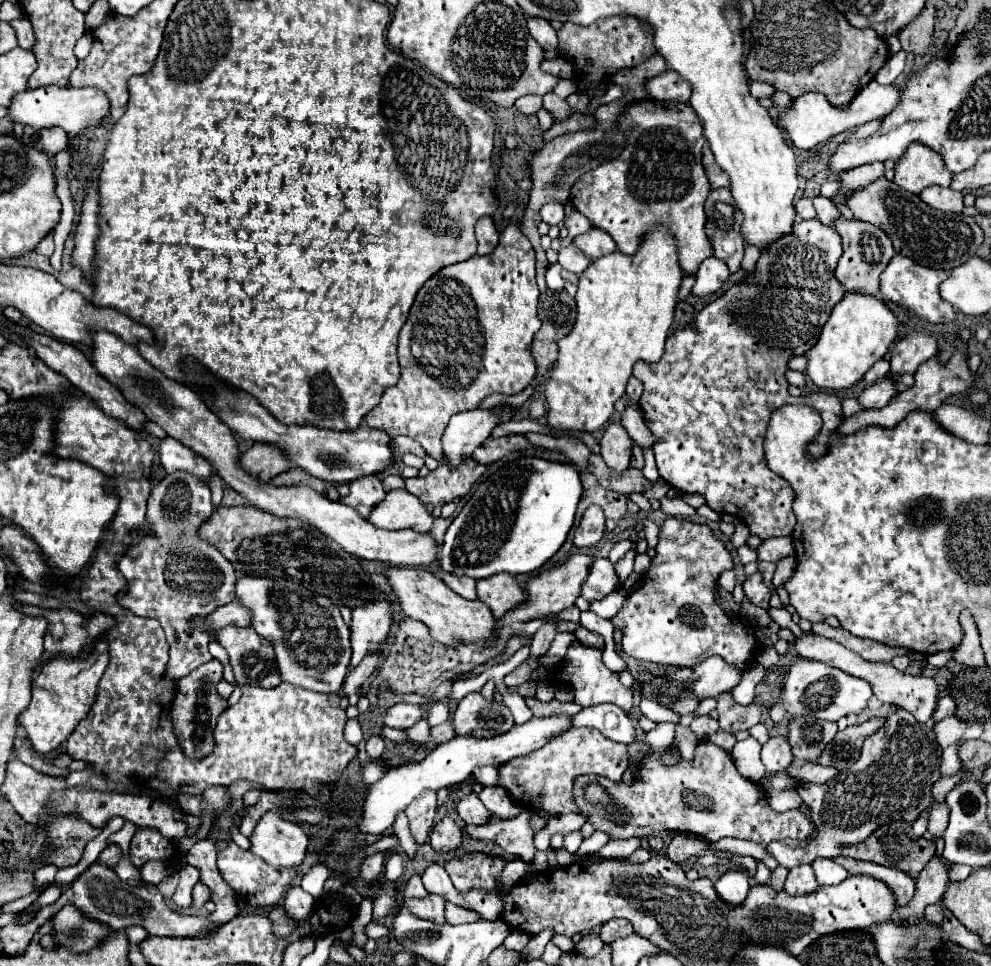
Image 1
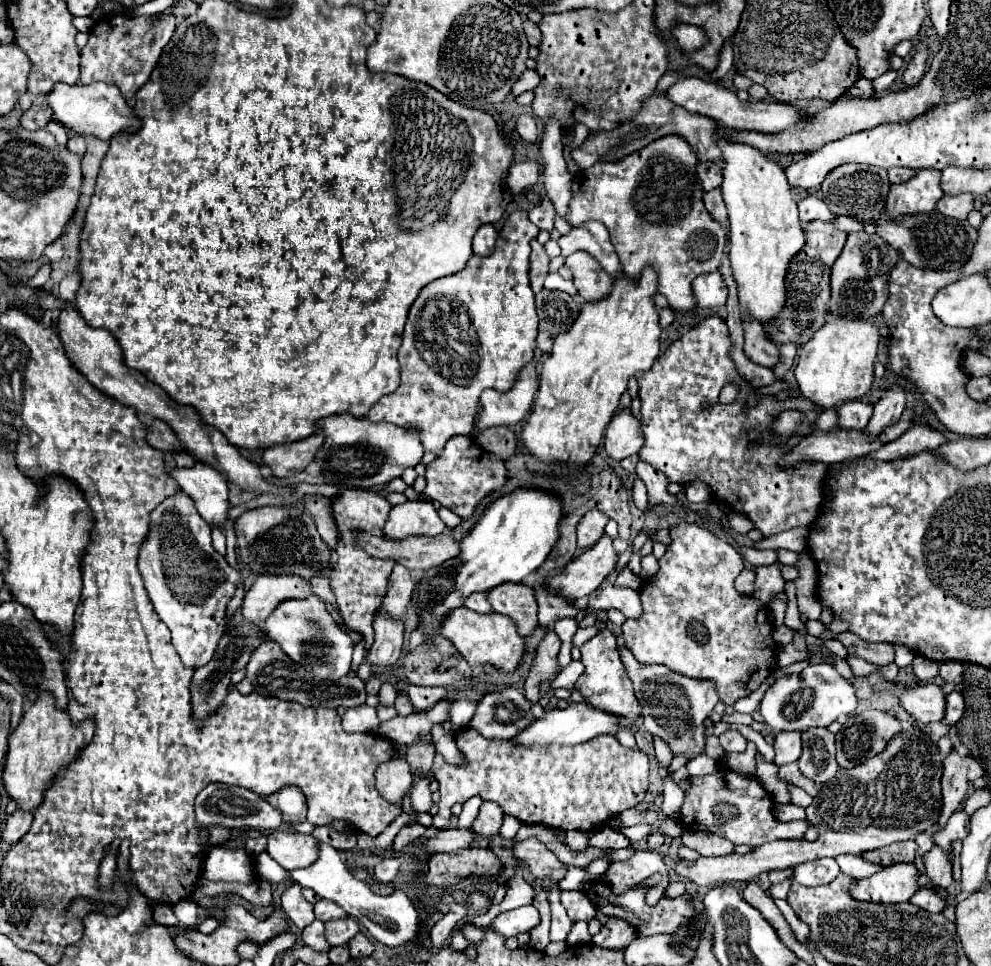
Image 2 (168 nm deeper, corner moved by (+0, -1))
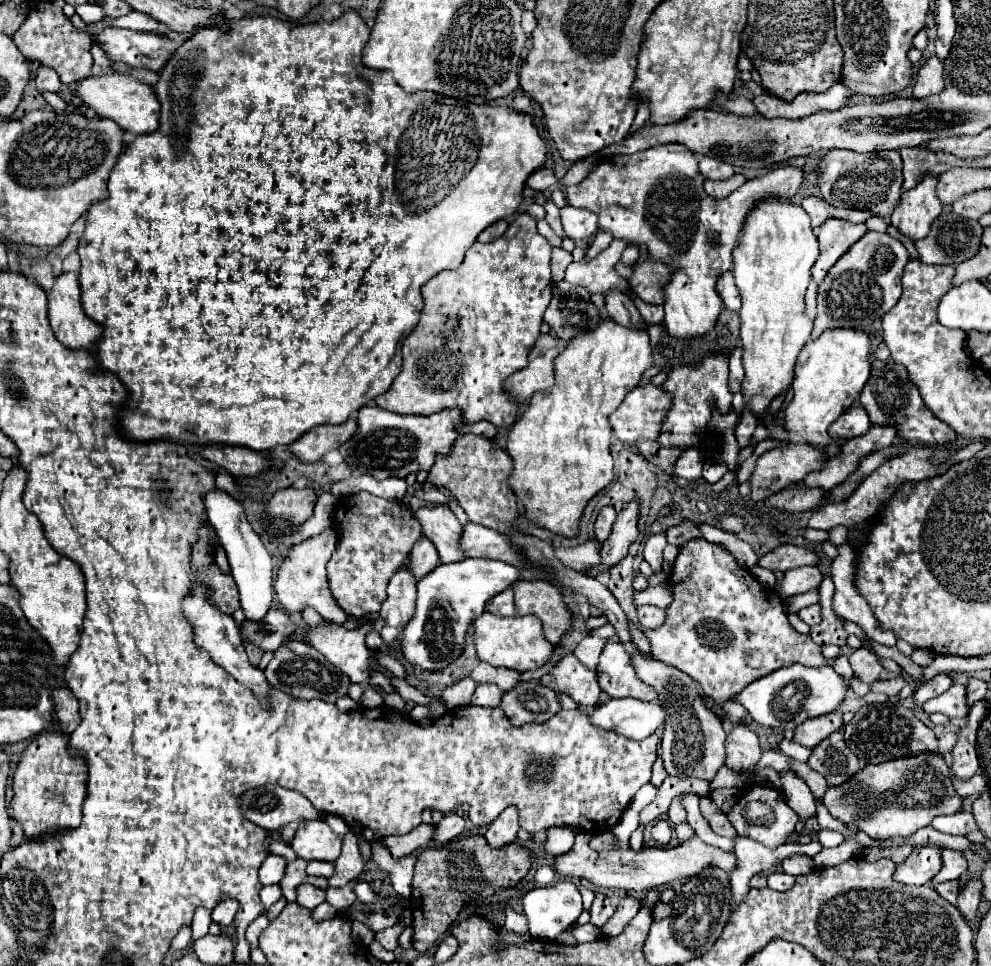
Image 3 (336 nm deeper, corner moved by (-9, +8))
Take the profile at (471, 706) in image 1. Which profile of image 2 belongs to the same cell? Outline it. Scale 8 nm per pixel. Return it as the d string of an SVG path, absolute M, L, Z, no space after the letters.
M505 688L489 692L477 702L477 710L467 724L489 740L511 740L519 730L527 728L533 720L527 698L515 690Z

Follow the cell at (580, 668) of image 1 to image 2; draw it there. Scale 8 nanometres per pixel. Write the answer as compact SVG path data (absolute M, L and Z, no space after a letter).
M601 630L597 636L593 636L591 640L587 640L581 646L581 654L583 654L581 662L585 664L585 672L581 674L581 678L577 682L577 690L581 690L585 702L591 706L597 706L599 710L613 712L633 724L641 714L641 706L637 702L633 686L627 678L627 672L623 670L623 662L619 658L615 634L611 630Z

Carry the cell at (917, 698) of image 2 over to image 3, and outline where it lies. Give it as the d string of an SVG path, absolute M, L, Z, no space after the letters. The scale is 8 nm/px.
M956 681L946 693L942 693L936 699L930 699L922 707L926 713L944 713L948 717L966 717L968 705L966 705L966 683Z

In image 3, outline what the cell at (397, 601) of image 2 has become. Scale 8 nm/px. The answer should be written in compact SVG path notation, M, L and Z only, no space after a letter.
M422 535L410 551L410 573L414 573L414 577L420 579L428 575L432 569L436 569L438 561L440 559L436 547L432 545L432 541L428 541L428 537Z

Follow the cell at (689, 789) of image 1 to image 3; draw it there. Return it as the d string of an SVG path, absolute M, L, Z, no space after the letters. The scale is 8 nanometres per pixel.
M752 785L748 791L744 791L742 801L734 805L734 809L728 813L728 819L740 837L750 837L770 849L784 845L798 823L796 813L786 805L784 799L780 799L780 793L772 787L762 785Z

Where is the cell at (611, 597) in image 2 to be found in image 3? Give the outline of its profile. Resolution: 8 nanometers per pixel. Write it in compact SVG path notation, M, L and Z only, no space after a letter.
M642 605L638 607L638 619L642 623L642 629L658 629L666 621L666 611L654 605Z

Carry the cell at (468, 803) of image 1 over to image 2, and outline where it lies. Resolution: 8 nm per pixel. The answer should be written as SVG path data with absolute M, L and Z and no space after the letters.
M483 802L481 810L479 810L479 816L475 818L475 822L473 822L471 828L473 828L475 834L491 838L491 836L499 834L501 822L503 822L503 810L501 810L501 806L495 804L495 802Z

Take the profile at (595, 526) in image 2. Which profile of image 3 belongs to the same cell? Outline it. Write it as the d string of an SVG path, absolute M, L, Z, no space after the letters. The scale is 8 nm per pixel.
M612 505L602 507L602 511L598 513L598 519L596 519L596 523L594 523L594 533L596 533L596 539L598 539L600 543L608 539L610 529L612 529L612 525L614 525L614 519L616 519L614 507L612 507Z

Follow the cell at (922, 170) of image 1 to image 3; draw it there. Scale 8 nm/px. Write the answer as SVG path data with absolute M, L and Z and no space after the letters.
M924 177L920 185L902 193L898 207L890 217L890 225L896 227L910 241L928 237L930 225L942 213L942 203L936 195L936 177Z

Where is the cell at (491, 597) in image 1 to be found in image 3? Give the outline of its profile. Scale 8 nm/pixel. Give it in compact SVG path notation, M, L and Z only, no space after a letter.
M516 581L514 597L518 615L536 615L544 625L544 635L552 645L560 645L564 633L572 627L572 613L562 593L550 581Z

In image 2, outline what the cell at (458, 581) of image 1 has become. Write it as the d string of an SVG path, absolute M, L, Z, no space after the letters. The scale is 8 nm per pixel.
M485 592L469 594L469 596L467 596L465 606L467 606L467 608L471 608L471 610L475 610L475 612L481 612L481 614L487 614L487 612L491 612L491 610L493 610L493 608L491 608L491 604L487 602Z

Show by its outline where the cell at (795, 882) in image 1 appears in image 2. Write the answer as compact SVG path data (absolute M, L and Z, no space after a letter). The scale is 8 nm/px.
M785 878L781 884L769 886L769 894L775 896L775 898L787 898L787 892L791 890L791 884L793 884L793 878Z

